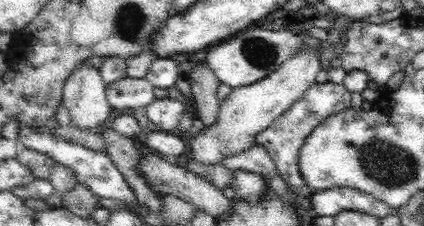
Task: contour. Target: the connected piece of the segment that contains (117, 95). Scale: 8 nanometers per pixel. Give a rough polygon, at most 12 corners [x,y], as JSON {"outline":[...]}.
{"outline":[[126,77],[108,88],[115,113],[142,110],[156,100],[146,78]]}

